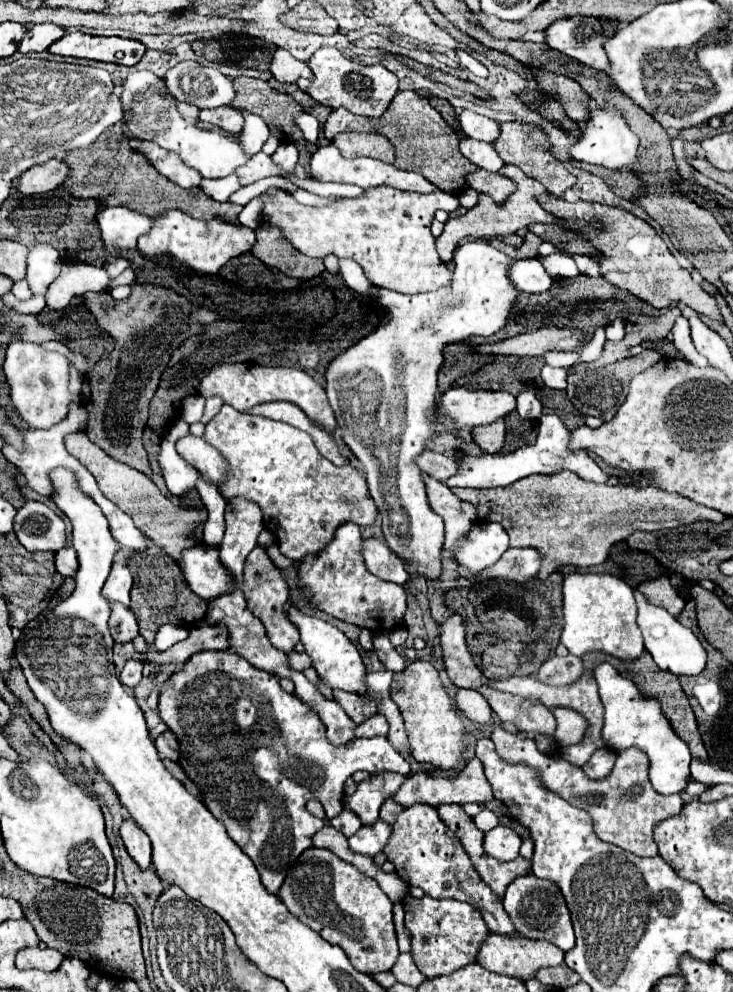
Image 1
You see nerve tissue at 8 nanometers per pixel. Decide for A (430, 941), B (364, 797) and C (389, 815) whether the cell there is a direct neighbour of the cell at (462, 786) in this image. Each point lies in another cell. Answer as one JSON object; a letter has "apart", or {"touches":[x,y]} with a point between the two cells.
{"A":"apart","B":{"touches":[399,787]},"C":{"touches":[397,803]}}

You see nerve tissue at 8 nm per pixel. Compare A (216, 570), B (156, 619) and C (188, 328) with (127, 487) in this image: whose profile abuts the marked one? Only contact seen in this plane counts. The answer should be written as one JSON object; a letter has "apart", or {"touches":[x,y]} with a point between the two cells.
{"A":{"touches":[188,547]},"B":{"touches":[162,550]},"C":{"touches":[125,463]}}

